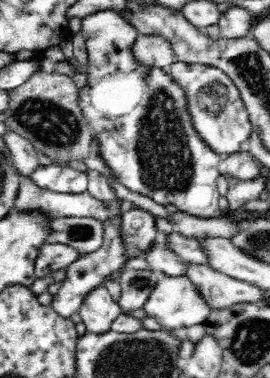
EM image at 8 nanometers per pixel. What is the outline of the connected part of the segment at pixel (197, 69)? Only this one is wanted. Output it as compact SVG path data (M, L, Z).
M176 61L171 65L170 78L182 90L193 132L209 149L218 156L228 156L248 148L248 140L254 130L252 120L249 119L245 102L241 99L241 91L224 71L204 63L186 64Z

